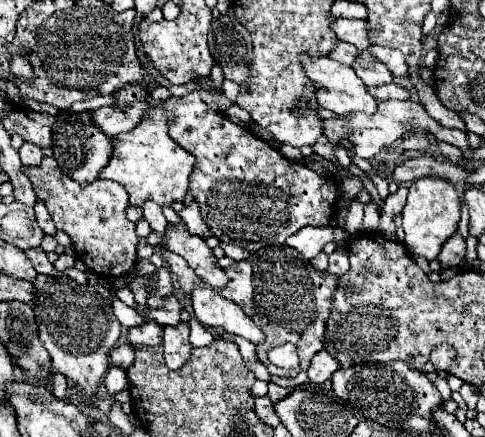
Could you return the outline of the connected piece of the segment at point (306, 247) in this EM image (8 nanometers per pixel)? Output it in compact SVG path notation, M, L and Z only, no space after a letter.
M323 226L323 228L301 228L295 236L287 238L287 246L297 248L307 260L315 258L327 242L335 240L335 228Z

